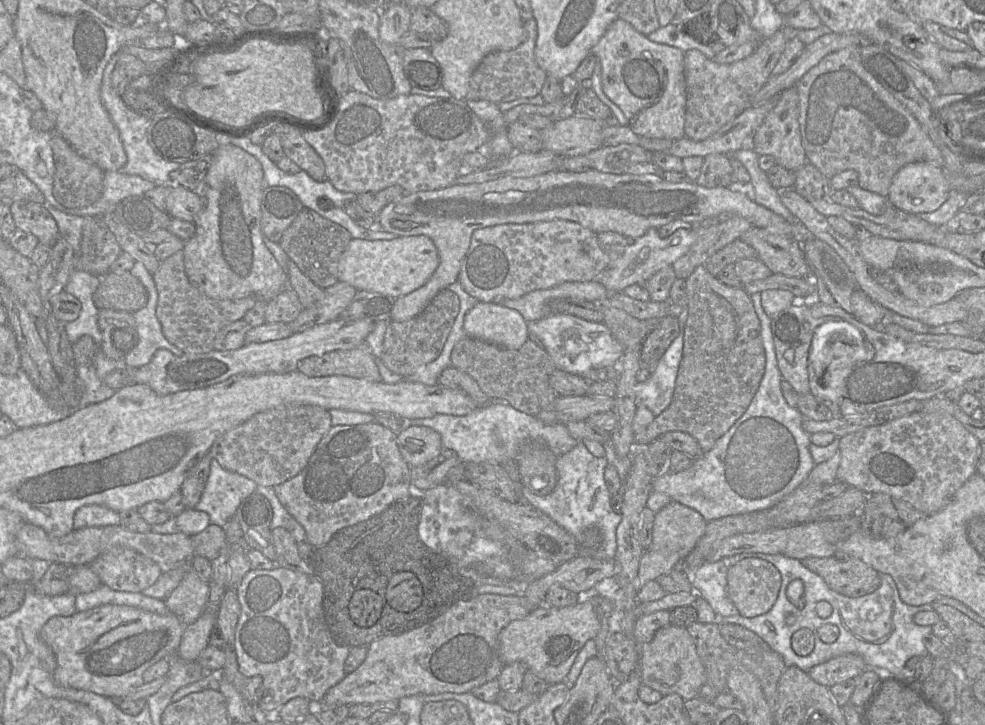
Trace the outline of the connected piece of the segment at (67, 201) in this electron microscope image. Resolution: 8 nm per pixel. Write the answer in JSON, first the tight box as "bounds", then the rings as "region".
{"bounds":[50,130,104,208],"region":[[[56,130],[50,132],[50,146],[55,163],[53,196],[66,208],[92,205],[101,196],[104,172],[91,161],[80,156]]]}

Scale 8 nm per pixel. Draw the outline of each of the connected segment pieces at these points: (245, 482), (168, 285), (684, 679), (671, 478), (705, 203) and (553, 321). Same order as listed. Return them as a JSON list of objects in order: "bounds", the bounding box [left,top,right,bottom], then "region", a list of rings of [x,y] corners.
[{"bounds":[194,458,256,527],"region":[[[212,458],[205,488],[194,508],[207,512],[210,523],[224,527],[235,516],[241,502],[256,488],[253,480],[222,468]]]},{"bounds":[152,250,258,354],"region":[[[180,250],[160,262],[152,274],[157,290],[156,317],[164,337],[184,354],[207,353],[213,349],[217,333],[228,324],[242,320],[258,298],[249,296],[236,300],[214,300],[195,288],[188,280],[184,268],[184,252]]]},{"bounds":[638,623,706,701],"region":[[[670,623],[660,628],[652,640],[638,646],[639,672],[643,685],[663,696],[677,694],[684,701],[698,697],[701,687],[706,683],[706,670],[697,654],[695,642],[686,628]]]},{"bounds":[653,293,816,523],"region":[[[758,293],[750,296],[761,324],[766,364],[750,405],[713,448],[694,458],[688,469],[676,473],[663,470],[653,483],[654,491],[694,509],[707,523],[726,516],[772,508],[797,489],[816,465],[809,451],[811,435],[802,428],[804,417],[797,408],[791,408],[786,403],[781,392],[782,376],[774,341],[759,297]]]},{"bounds":[377,170,814,322],"region":[[[590,170],[585,172],[567,172],[567,171],[551,171],[548,173],[544,173],[538,176],[533,177],[527,177],[527,178],[518,178],[518,177],[503,177],[496,180],[491,180],[484,183],[472,183],[472,184],[453,184],[451,186],[448,186],[446,188],[438,189],[438,190],[431,190],[431,191],[419,191],[414,193],[408,193],[405,196],[401,197],[399,200],[394,201],[386,205],[380,212],[377,224],[379,227],[381,227],[382,230],[394,233],[397,236],[416,236],[416,235],[426,235],[428,236],[435,244],[438,254],[440,263],[435,270],[435,272],[431,275],[431,277],[428,279],[428,281],[421,286],[420,288],[416,289],[415,291],[405,295],[401,296],[399,298],[395,299],[393,308],[390,313],[390,321],[396,321],[396,322],[403,322],[406,320],[409,320],[415,316],[417,316],[419,313],[421,313],[425,307],[429,304],[429,302],[443,289],[446,289],[446,287],[455,281],[458,280],[458,276],[460,273],[460,267],[463,258],[465,257],[471,241],[471,236],[473,232],[477,229],[482,229],[485,227],[500,225],[500,224],[523,224],[523,223],[534,223],[534,222],[541,222],[541,221],[552,221],[552,220],[567,220],[576,222],[593,232],[601,233],[601,232],[617,232],[619,234],[622,234],[626,236],[629,239],[637,239],[641,236],[643,236],[650,228],[657,228],[675,221],[675,220],[682,220],[685,222],[688,222],[689,224],[693,226],[699,226],[702,224],[706,224],[708,222],[713,221],[719,221],[724,218],[732,217],[732,216],[739,216],[746,220],[748,220],[753,227],[757,228],[763,228],[770,233],[776,233],[781,235],[786,235],[789,237],[792,237],[796,241],[798,241],[800,244],[803,244],[806,242],[807,239],[810,239],[814,237],[810,234],[810,232],[807,230],[807,228],[800,222],[789,222],[786,219],[784,219],[782,216],[770,211],[769,209],[763,207],[762,205],[757,204],[754,200],[751,200],[745,193],[737,190],[730,190],[728,187],[717,187],[717,188],[705,188],[700,185],[698,185],[696,182],[682,182],[682,183],[670,183],[665,181],[663,178],[658,177],[656,175],[651,174],[645,174],[645,175],[632,175],[632,174],[611,174],[611,173],[604,173],[597,170]]]},{"bounds":[528,313,601,366],"region":[[[551,313],[540,320],[528,322],[529,339],[546,350],[555,366],[557,366],[557,362],[551,354],[551,346],[553,348],[556,341],[564,340],[562,333],[567,329],[575,329],[580,339],[586,333],[590,336],[590,342],[596,342],[596,337],[601,336],[593,321],[570,314]]]}]

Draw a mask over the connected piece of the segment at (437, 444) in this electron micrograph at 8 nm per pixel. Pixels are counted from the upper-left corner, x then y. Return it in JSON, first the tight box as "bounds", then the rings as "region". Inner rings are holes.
{"bounds":[396,425,443,467],"region":[[[405,425],[397,433],[396,442],[410,467],[423,466],[443,451],[440,434],[426,426]]]}

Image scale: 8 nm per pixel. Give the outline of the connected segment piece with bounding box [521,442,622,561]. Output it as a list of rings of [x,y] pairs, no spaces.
[[[579,442],[571,451],[557,457],[558,481],[550,494],[539,496],[528,488],[521,486],[522,501],[548,515],[575,538],[578,544],[578,556],[604,561],[615,558],[617,550],[616,530],[622,520],[621,513],[614,512],[611,507],[611,494],[604,480],[604,471],[607,464],[606,457],[595,457],[582,442]]]

